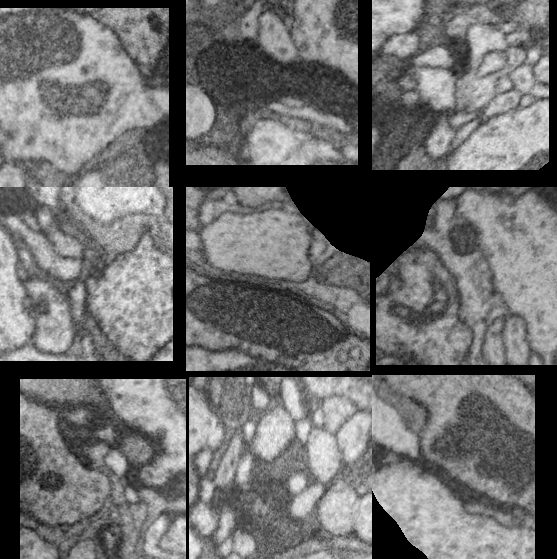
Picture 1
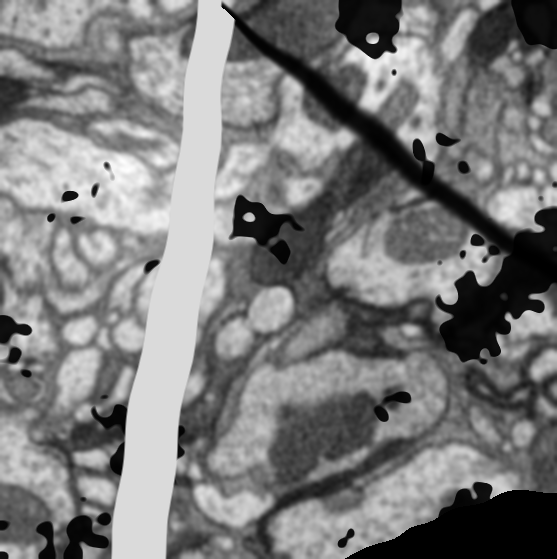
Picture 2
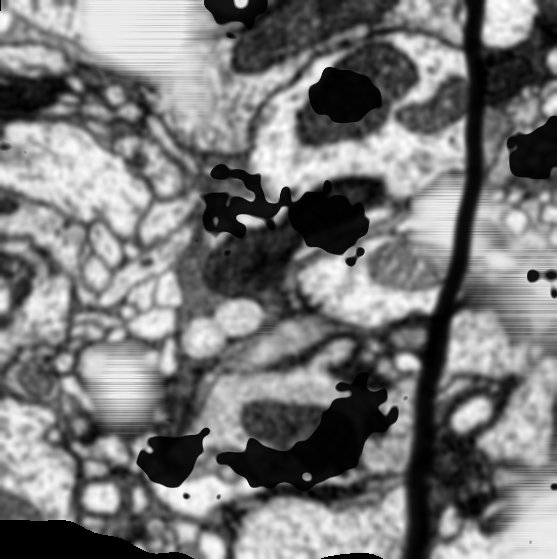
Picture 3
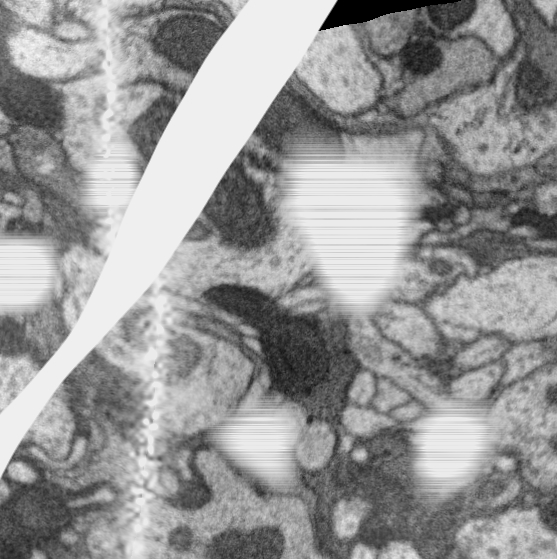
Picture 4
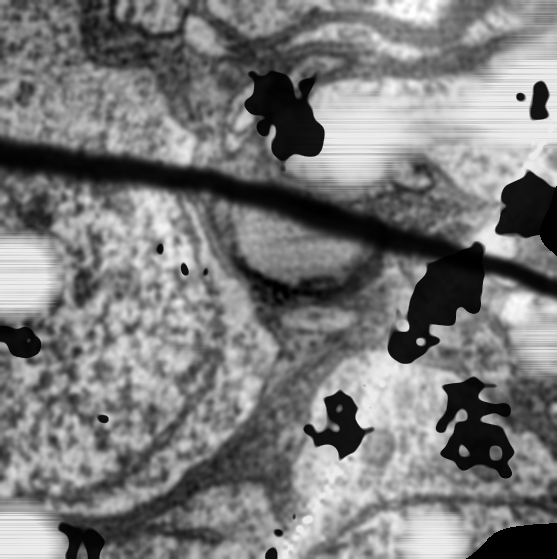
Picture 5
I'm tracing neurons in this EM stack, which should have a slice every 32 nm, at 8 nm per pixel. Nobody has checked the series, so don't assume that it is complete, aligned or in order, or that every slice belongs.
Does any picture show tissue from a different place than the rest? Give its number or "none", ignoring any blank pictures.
5

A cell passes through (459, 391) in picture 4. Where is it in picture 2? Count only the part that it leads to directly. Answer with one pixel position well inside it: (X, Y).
(71, 271)

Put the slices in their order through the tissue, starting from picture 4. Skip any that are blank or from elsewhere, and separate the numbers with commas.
4, 3, 1, 2

